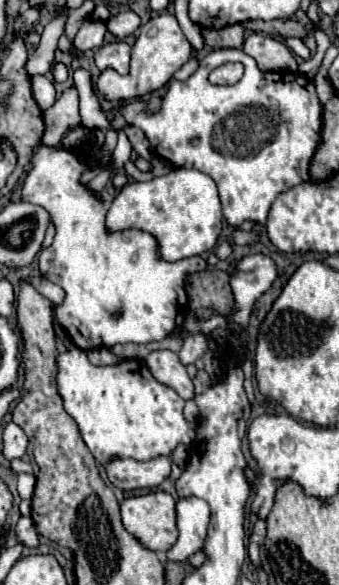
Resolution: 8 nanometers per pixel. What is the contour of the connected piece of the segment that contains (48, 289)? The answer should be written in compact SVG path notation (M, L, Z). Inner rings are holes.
M34 277L34 279L30 279L30 281L32 281L32 285L34 285L54 307L58 307L58 305L64 301L64 295L66 295L66 293L64 293L62 287L46 281L44 277Z

